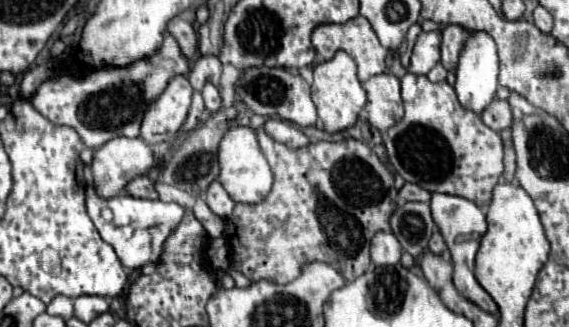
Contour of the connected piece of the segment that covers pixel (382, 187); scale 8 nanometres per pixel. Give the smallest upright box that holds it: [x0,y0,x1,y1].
[226,128,396,284]

